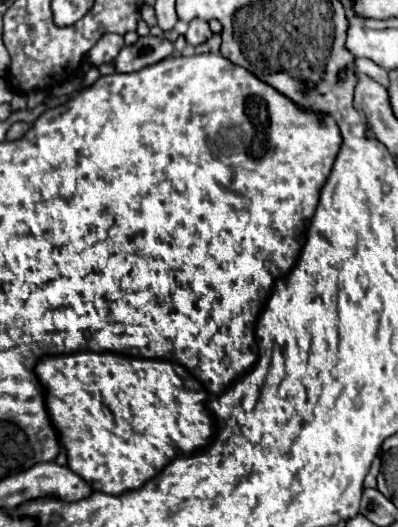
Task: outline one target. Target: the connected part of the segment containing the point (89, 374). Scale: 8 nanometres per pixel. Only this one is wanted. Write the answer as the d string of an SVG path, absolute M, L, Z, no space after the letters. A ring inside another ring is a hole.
M76 352L40 358L36 364L36 378L40 378L40 386L44 386L48 416L60 434L60 444L68 456L68 468L84 478L92 490L106 494L138 490L170 460L198 452L214 436L214 420L206 408L204 388L190 378L184 366L168 360L128 358L112 352Z

